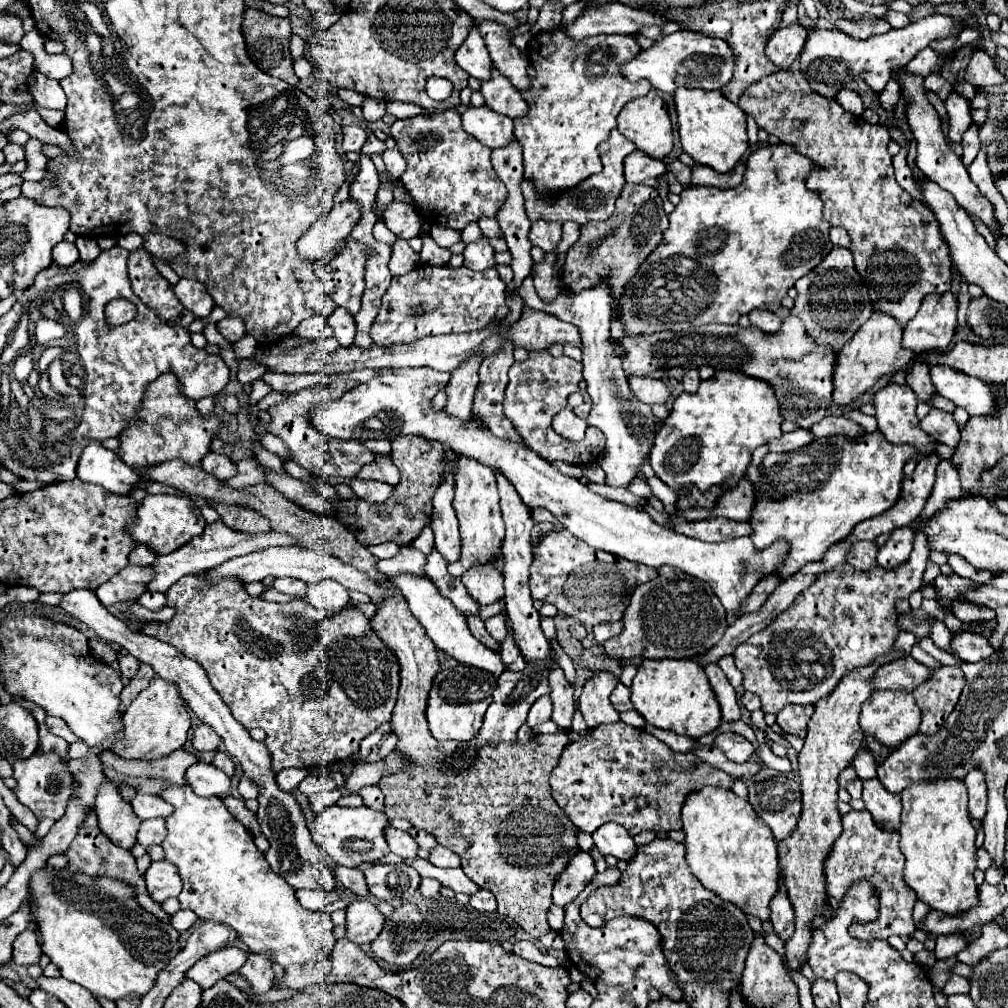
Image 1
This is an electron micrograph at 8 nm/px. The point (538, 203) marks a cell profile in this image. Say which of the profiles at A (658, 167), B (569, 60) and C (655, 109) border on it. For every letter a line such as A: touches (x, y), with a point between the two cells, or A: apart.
A: touches (623, 164)
B: touches (578, 182)
C: touches (626, 137)

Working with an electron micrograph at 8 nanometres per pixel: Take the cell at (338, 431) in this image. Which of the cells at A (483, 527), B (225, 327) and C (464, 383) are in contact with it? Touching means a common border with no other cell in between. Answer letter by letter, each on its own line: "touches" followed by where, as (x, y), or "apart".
A: touches (476, 459)
B: apart
C: touches (455, 417)

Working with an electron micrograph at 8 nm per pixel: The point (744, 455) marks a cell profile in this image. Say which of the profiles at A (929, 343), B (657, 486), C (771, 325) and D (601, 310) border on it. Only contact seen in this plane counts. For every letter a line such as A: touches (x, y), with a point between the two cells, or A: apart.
A: apart
B: touches (665, 483)
C: apart
D: touches (652, 444)

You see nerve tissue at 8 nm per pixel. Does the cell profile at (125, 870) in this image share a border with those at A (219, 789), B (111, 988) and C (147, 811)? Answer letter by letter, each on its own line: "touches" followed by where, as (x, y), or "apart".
A: apart
B: touches (124, 885)
C: apart

